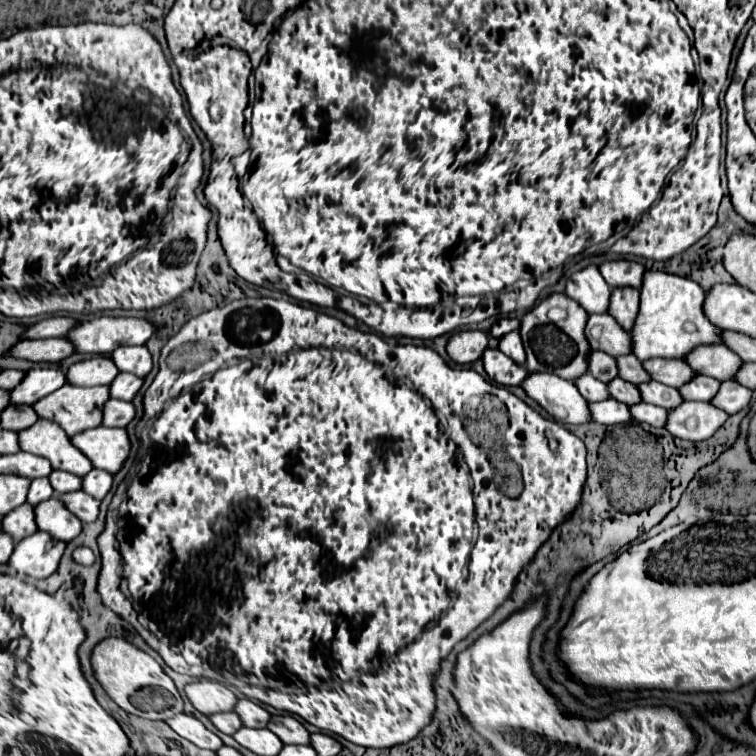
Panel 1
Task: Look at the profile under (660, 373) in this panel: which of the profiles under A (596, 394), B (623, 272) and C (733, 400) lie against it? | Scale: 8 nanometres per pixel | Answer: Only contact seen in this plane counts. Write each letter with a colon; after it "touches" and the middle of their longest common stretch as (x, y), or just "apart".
A: apart
B: apart
C: apart

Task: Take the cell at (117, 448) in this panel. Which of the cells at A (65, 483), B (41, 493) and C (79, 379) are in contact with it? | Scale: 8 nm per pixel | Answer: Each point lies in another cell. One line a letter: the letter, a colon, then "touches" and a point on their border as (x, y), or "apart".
A: apart
B: apart
C: apart

